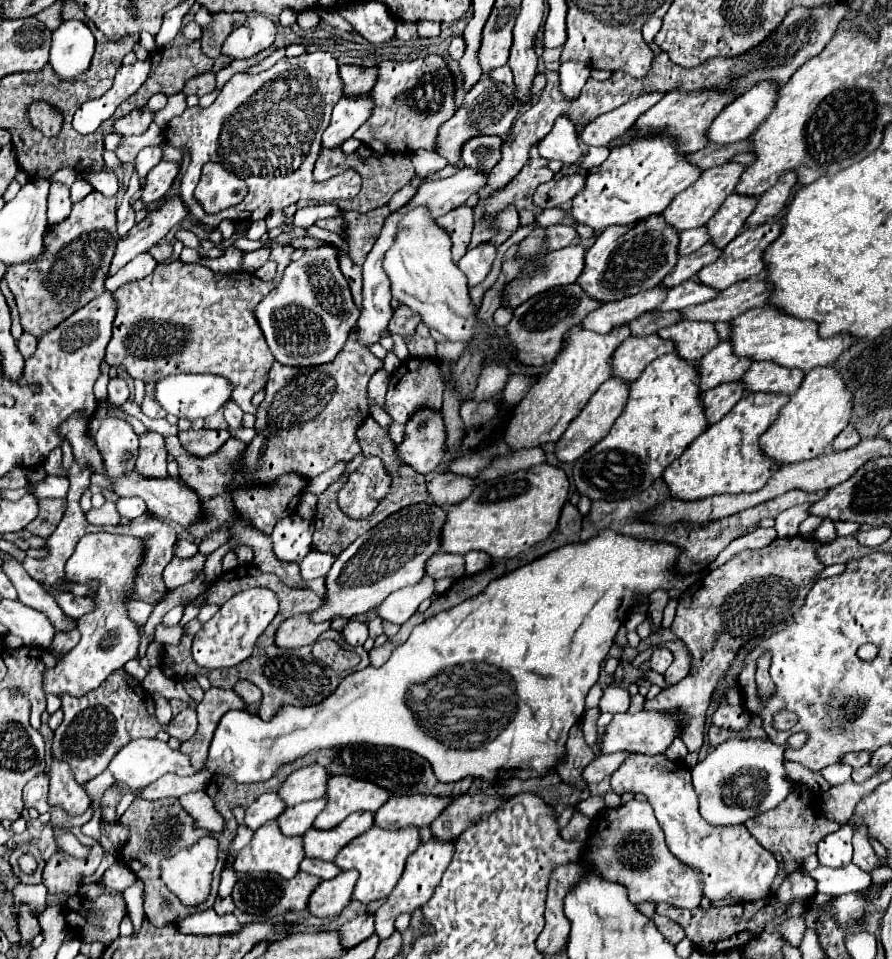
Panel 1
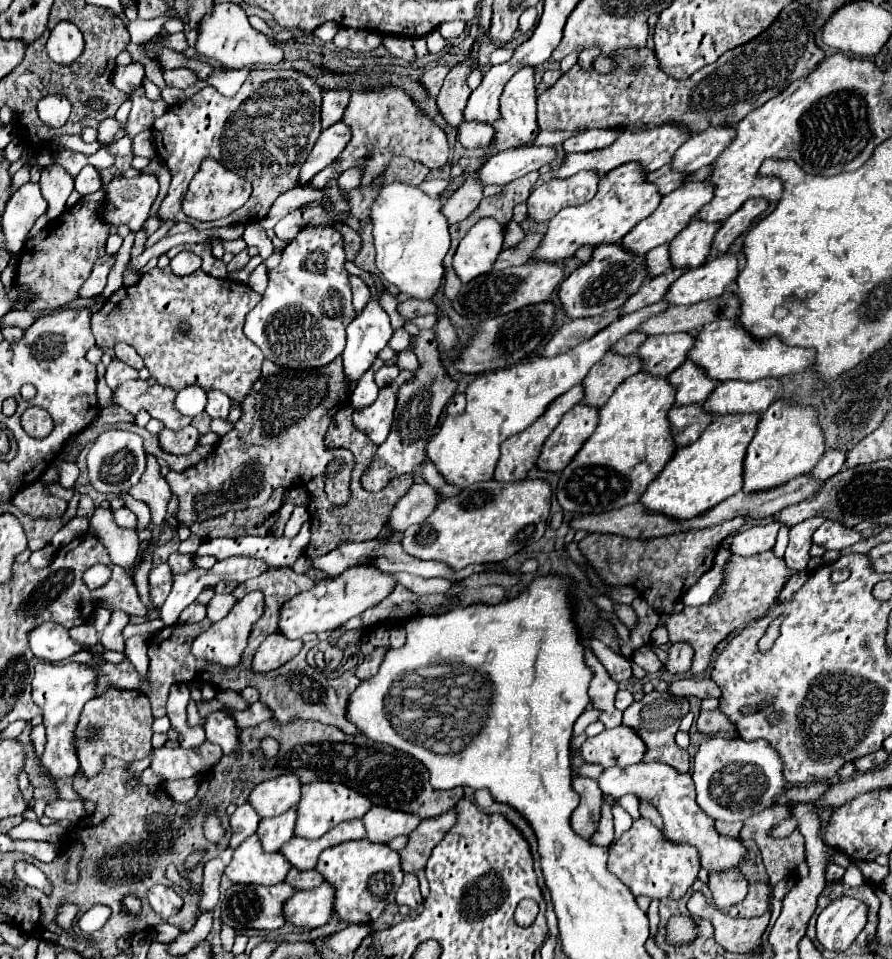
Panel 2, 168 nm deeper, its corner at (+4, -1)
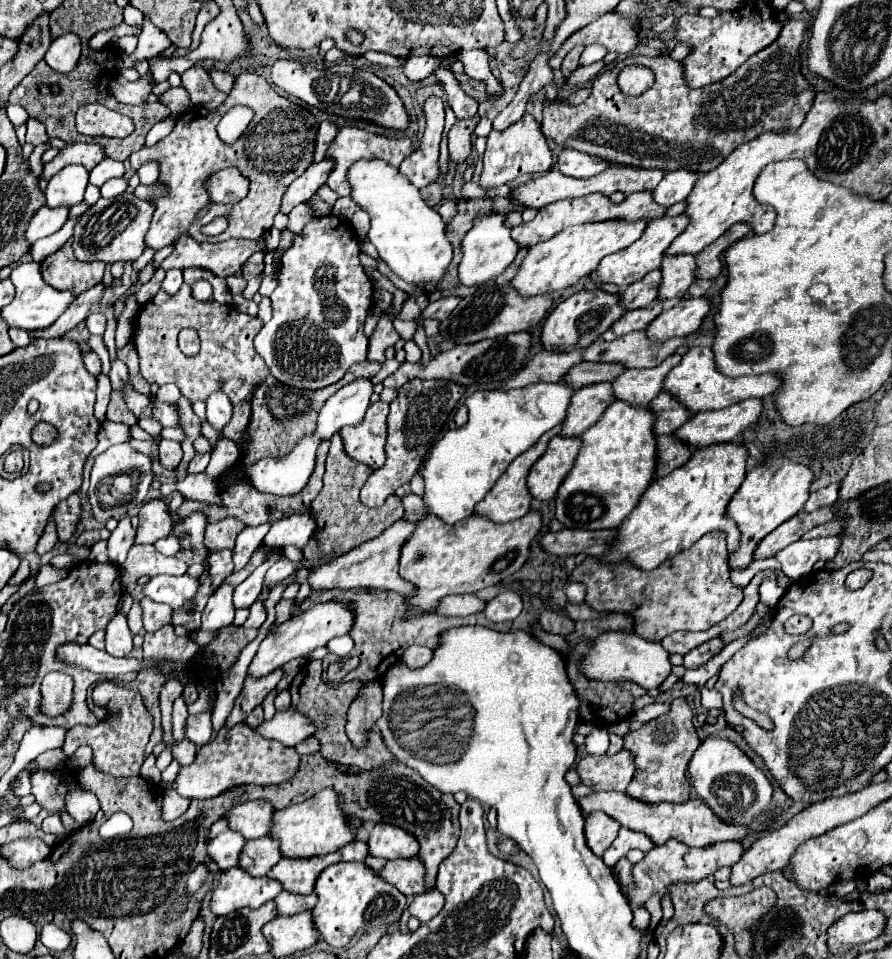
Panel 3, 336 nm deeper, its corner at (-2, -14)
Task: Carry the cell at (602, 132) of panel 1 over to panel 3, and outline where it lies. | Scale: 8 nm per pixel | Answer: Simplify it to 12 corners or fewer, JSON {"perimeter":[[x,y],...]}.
{"perimeter":[[576,150],[558,154],[558,170],[572,178],[590,178],[608,166],[608,160]]}

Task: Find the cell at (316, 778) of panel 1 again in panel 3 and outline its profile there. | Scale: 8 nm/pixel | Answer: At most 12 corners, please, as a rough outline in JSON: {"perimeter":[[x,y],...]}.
{"perimeter":[[254,800],[230,808],[230,830],[246,840],[262,838],[272,826],[270,802]]}

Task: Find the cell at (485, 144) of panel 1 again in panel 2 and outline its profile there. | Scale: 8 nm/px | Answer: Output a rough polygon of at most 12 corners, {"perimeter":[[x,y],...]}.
{"perimeter":[[462,123],[458,141],[470,153],[482,153],[494,139],[486,123]]}

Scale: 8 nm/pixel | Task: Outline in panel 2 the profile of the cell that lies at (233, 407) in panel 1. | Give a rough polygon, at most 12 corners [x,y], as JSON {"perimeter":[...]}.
{"perimeter":[[208,391],[206,413],[228,419],[230,397],[222,391]]}

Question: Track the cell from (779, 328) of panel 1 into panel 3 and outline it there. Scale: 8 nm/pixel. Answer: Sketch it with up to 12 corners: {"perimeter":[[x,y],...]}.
{"perimeter":[[692,348],[664,392],[692,414],[764,398],[778,376],[728,378],[712,348]]}

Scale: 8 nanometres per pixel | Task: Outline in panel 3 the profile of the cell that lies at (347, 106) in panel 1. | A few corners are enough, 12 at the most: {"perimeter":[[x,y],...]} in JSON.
{"perimeter":[[332,160],[312,164],[288,186],[280,212],[310,200],[332,172]]}

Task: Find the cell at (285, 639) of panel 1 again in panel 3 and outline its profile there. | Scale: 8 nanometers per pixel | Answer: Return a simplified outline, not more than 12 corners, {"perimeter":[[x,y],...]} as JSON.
{"perimeter":[[282,670],[246,678],[226,720],[232,728],[276,688]]}

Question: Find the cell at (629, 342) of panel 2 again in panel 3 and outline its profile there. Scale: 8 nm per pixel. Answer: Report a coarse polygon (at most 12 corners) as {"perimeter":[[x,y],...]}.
{"perimeter":[[580,362],[562,380],[572,388],[612,382],[624,370],[620,364]]}

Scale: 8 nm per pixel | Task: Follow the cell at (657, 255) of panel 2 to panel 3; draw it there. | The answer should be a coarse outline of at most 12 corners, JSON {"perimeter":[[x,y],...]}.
{"perimeter":[[648,272],[620,294],[624,310],[636,310],[656,300],[662,272]]}

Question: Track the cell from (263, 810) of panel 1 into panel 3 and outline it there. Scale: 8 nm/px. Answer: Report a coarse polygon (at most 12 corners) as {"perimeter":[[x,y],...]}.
{"perimeter":[[226,830],[208,842],[206,854],[228,870],[238,864],[246,840]]}

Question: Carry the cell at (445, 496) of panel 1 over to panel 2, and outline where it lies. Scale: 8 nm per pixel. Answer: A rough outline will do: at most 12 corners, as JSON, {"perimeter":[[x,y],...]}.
{"perimeter":[[412,485],[390,513],[392,531],[422,523],[442,495]]}

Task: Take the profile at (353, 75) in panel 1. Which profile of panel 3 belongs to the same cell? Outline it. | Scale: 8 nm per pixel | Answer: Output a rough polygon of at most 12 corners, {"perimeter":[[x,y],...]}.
{"perimeter":[[328,120],[318,124],[314,162],[324,160],[338,128]]}

